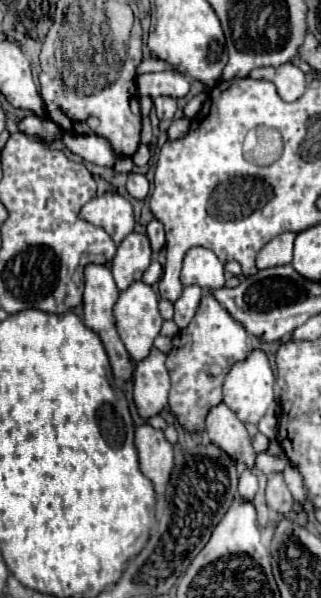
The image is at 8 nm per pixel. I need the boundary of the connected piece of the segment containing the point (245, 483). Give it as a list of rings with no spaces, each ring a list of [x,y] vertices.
[[[245,467],[241,477],[239,477],[239,497],[243,497],[245,501],[251,501],[253,495],[259,489],[259,481],[257,481],[257,471],[251,467]]]

